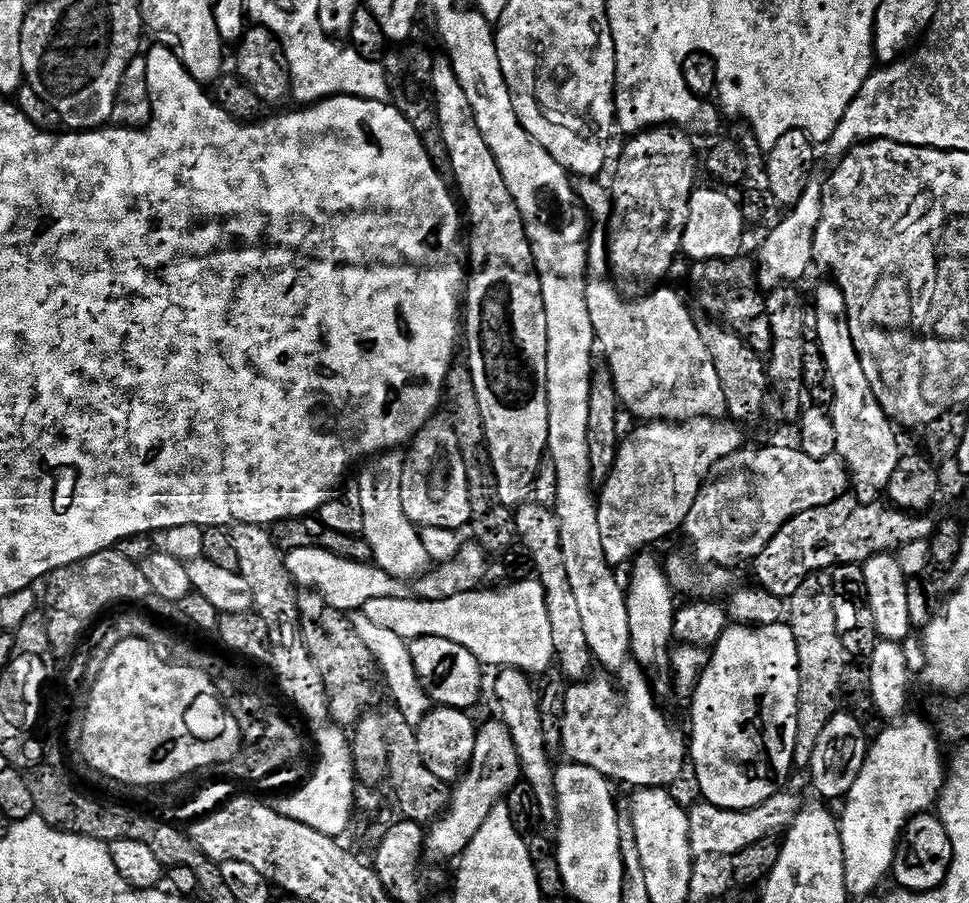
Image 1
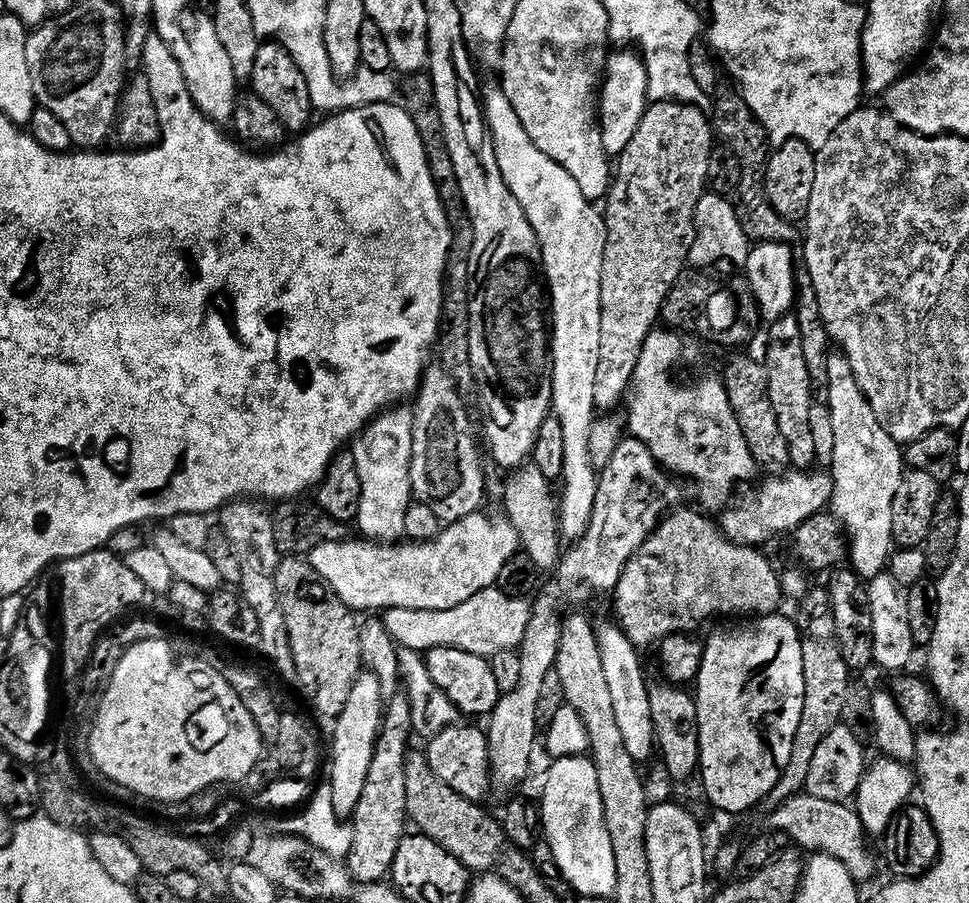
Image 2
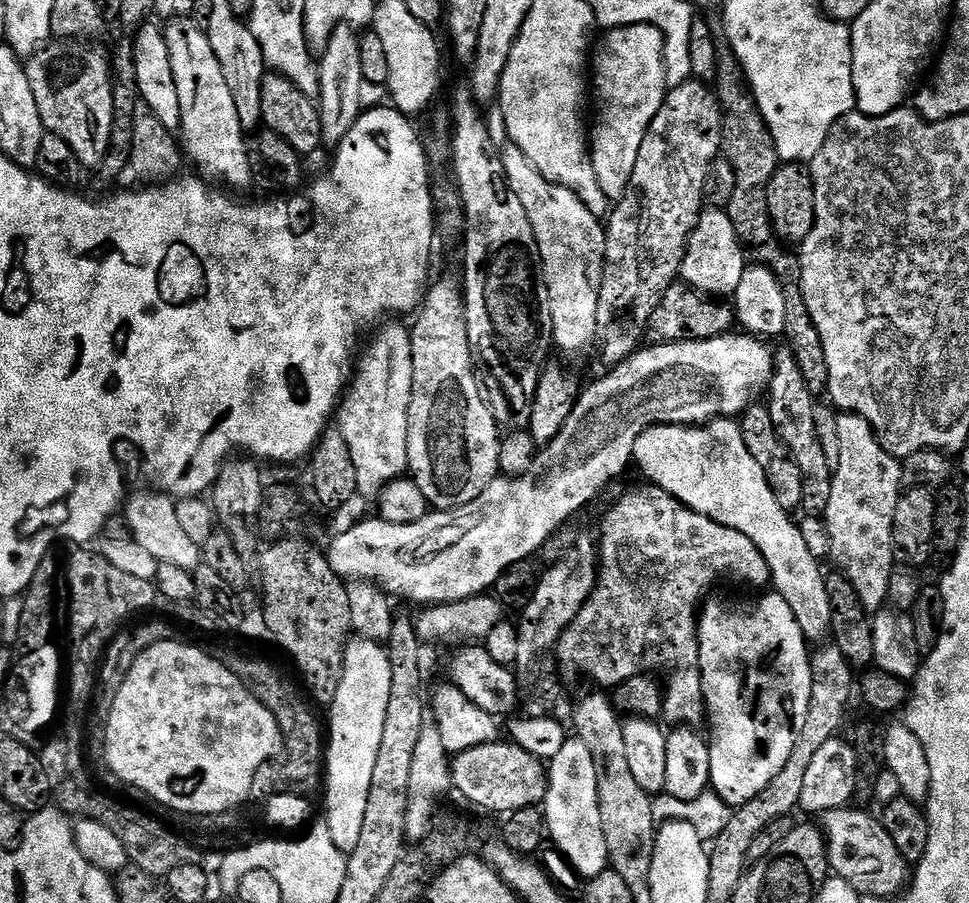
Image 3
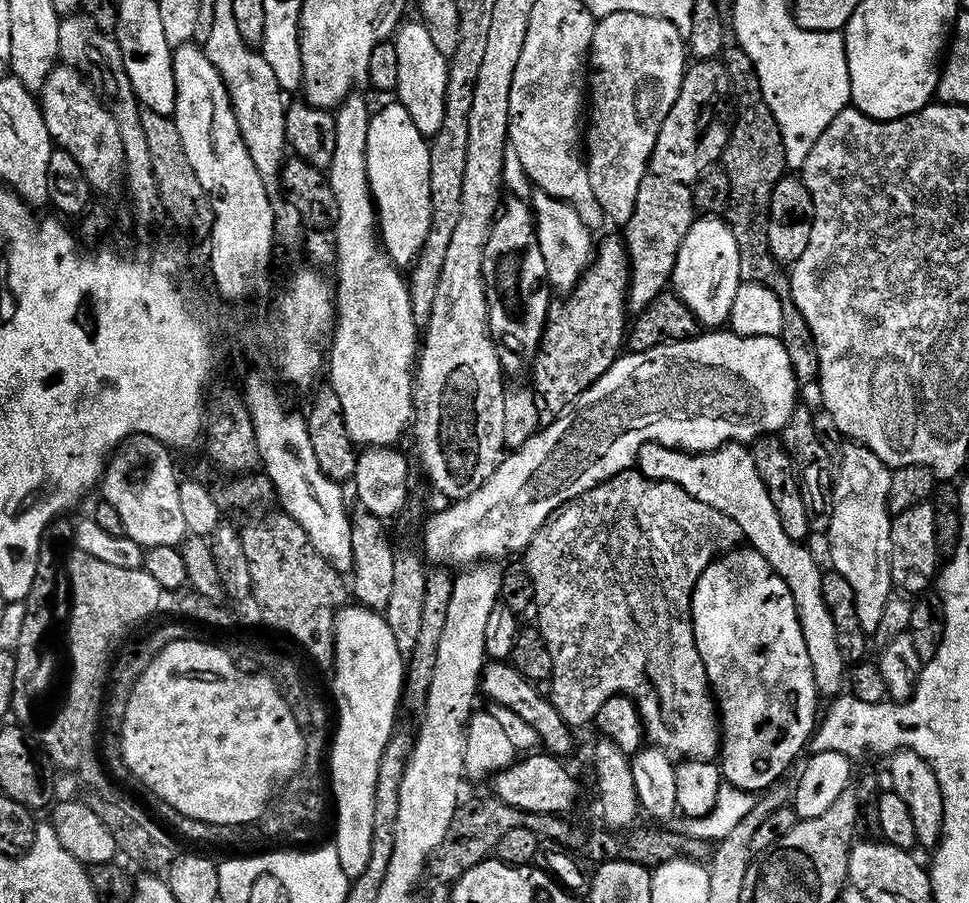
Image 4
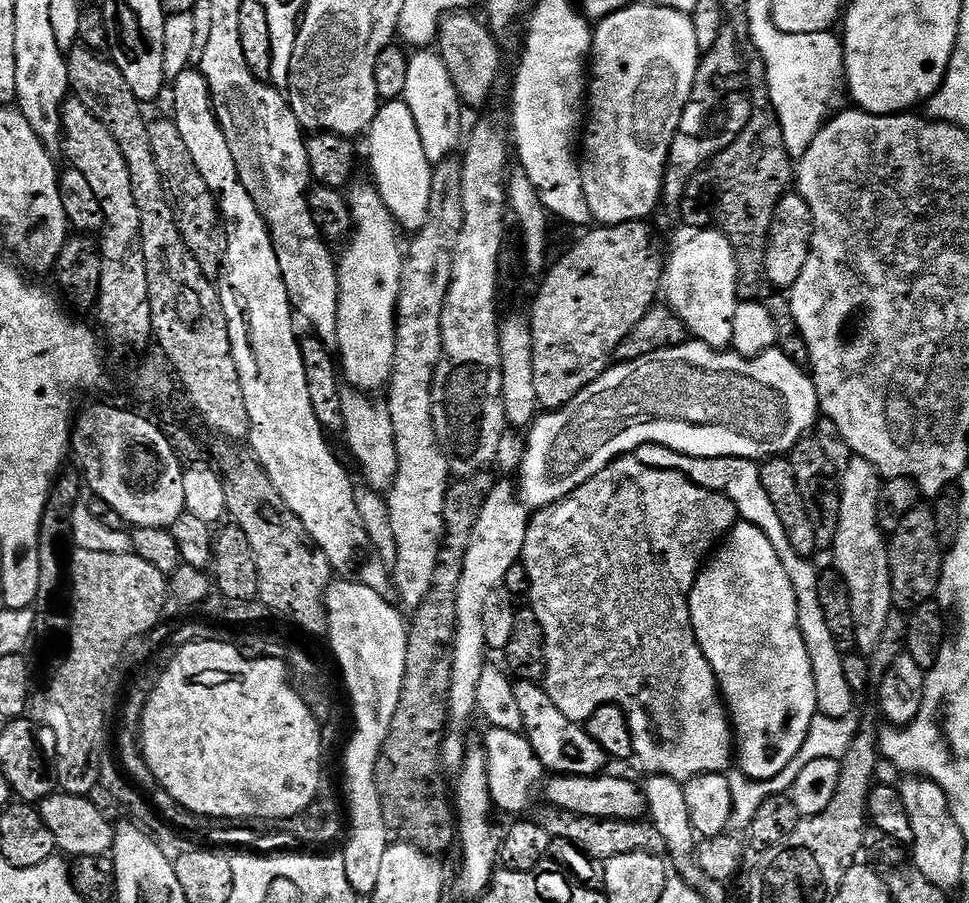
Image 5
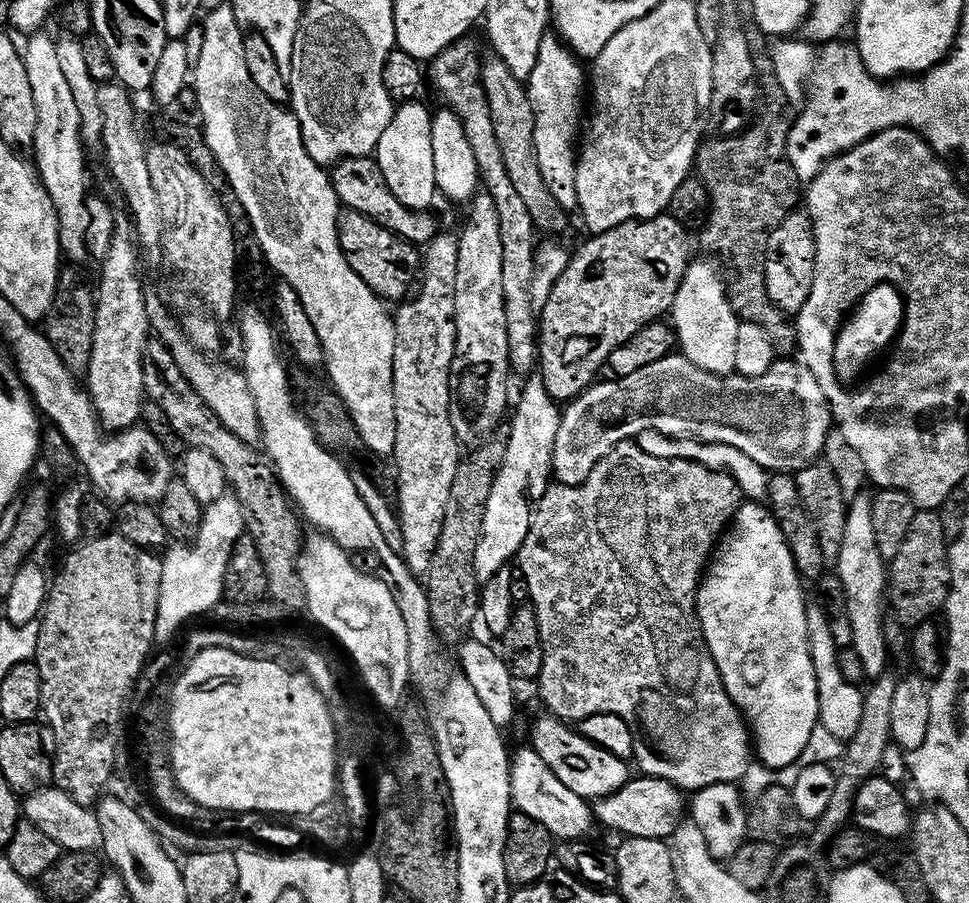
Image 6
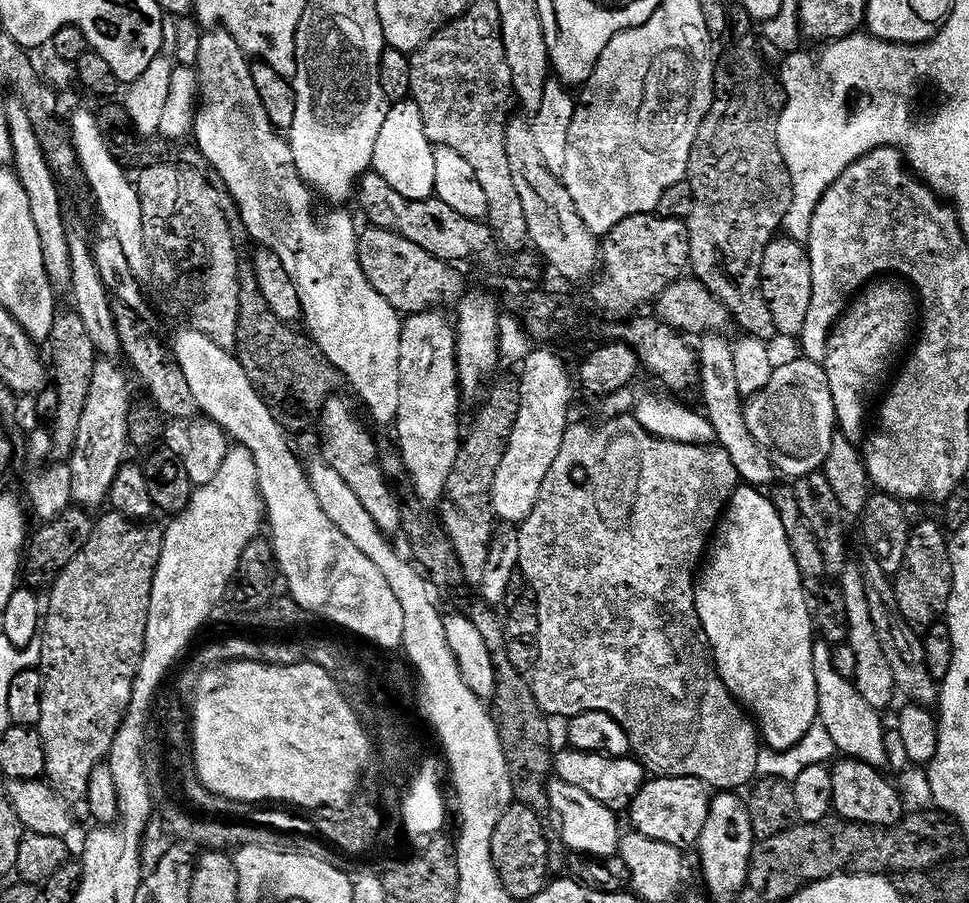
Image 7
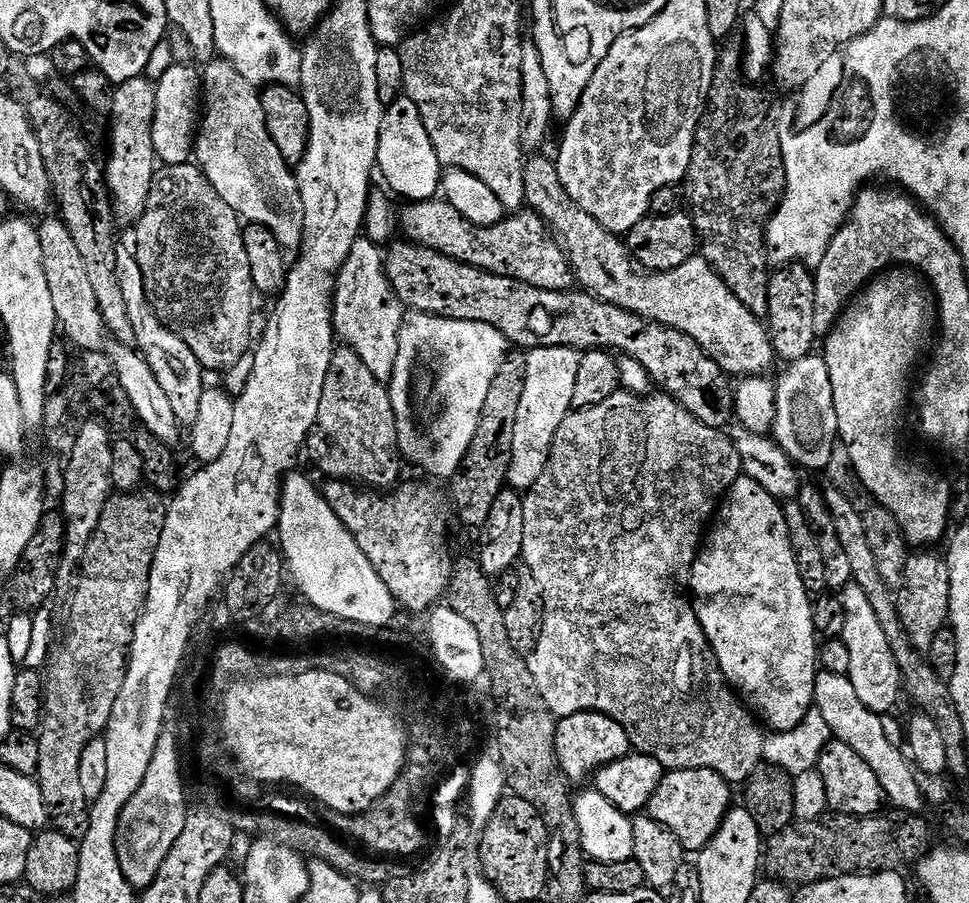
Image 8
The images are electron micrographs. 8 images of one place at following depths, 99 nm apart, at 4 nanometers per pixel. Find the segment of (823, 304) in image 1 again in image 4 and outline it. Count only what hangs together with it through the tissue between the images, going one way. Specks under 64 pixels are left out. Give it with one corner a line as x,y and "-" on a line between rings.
845,443
842,464
834,480
834,514
826,540
832,543
831,567
850,586
854,586
854,598
858,602
858,619
868,637
875,637
885,615
886,604
894,595
892,583
892,521
888,511
890,482
893,469
887,468
863,444

